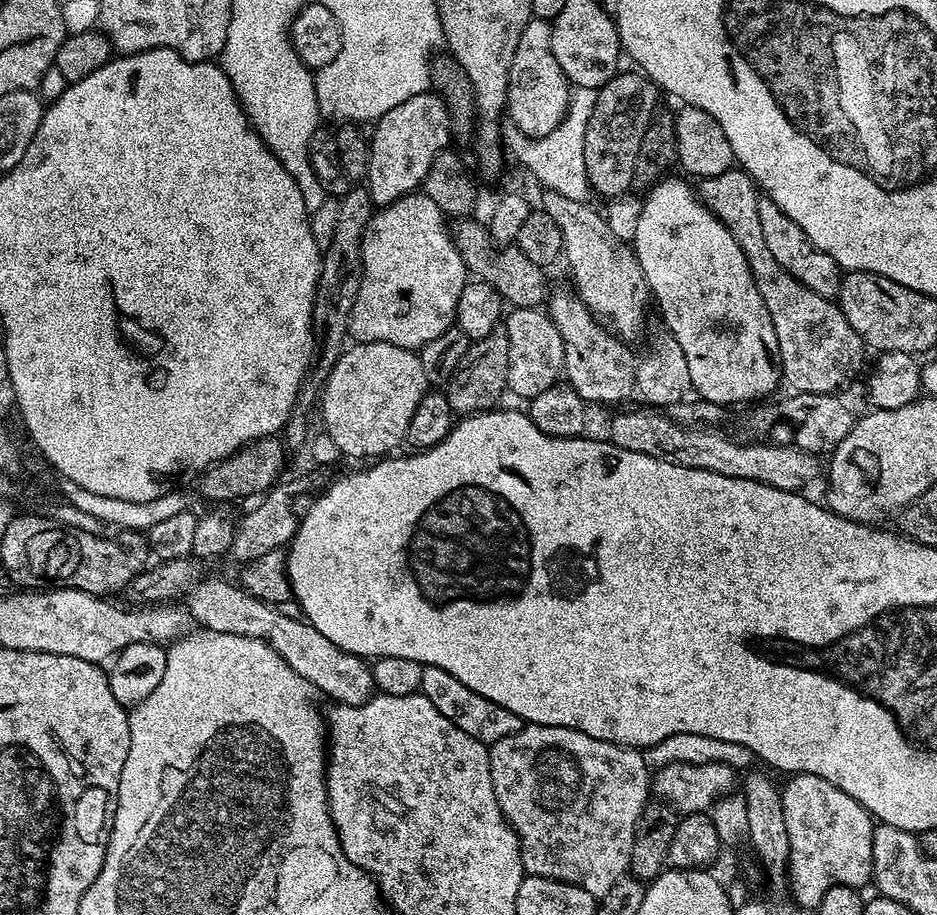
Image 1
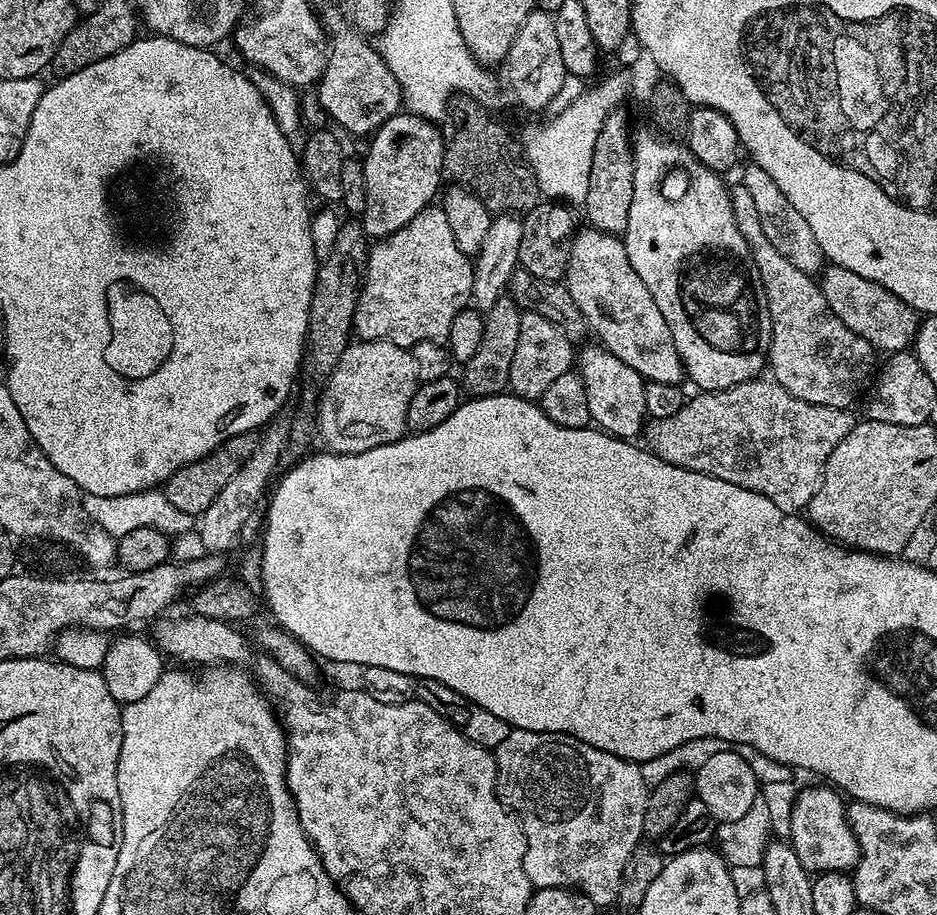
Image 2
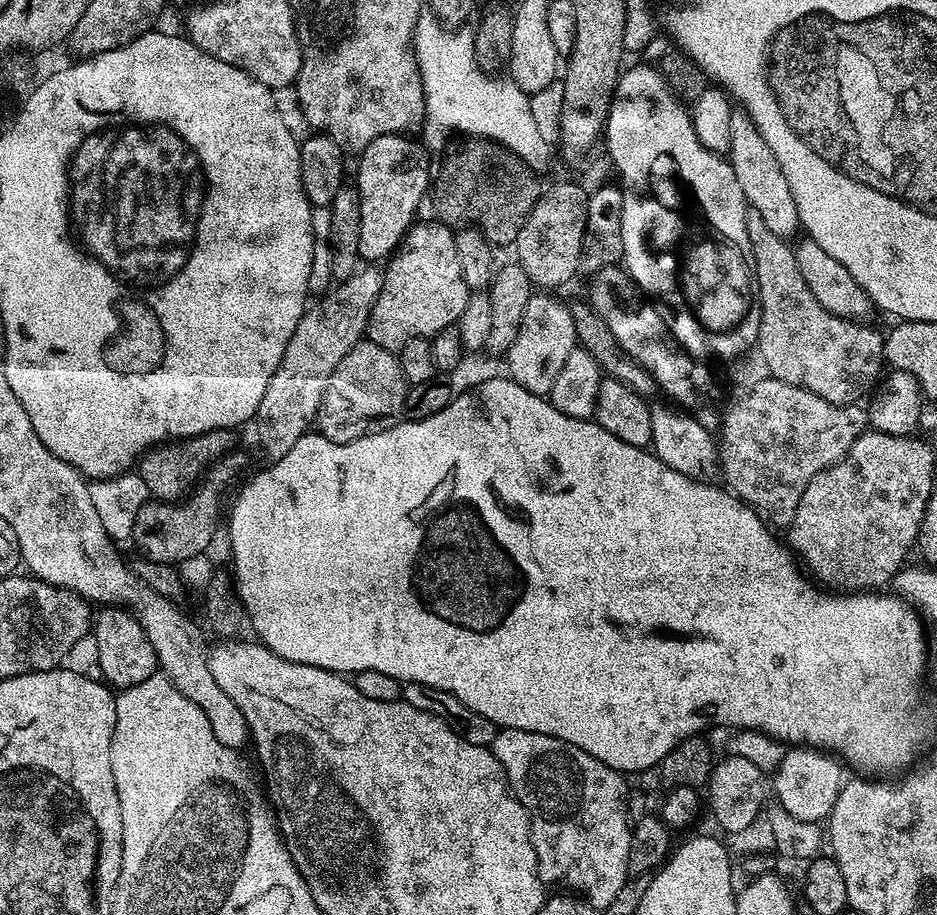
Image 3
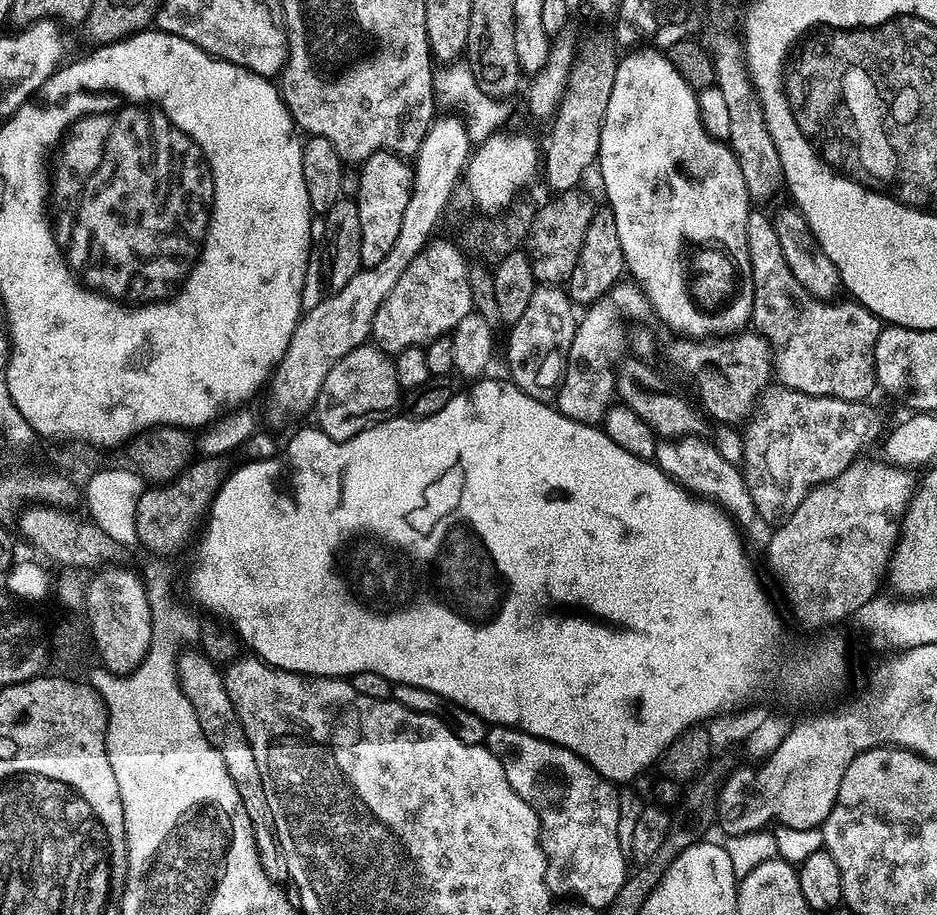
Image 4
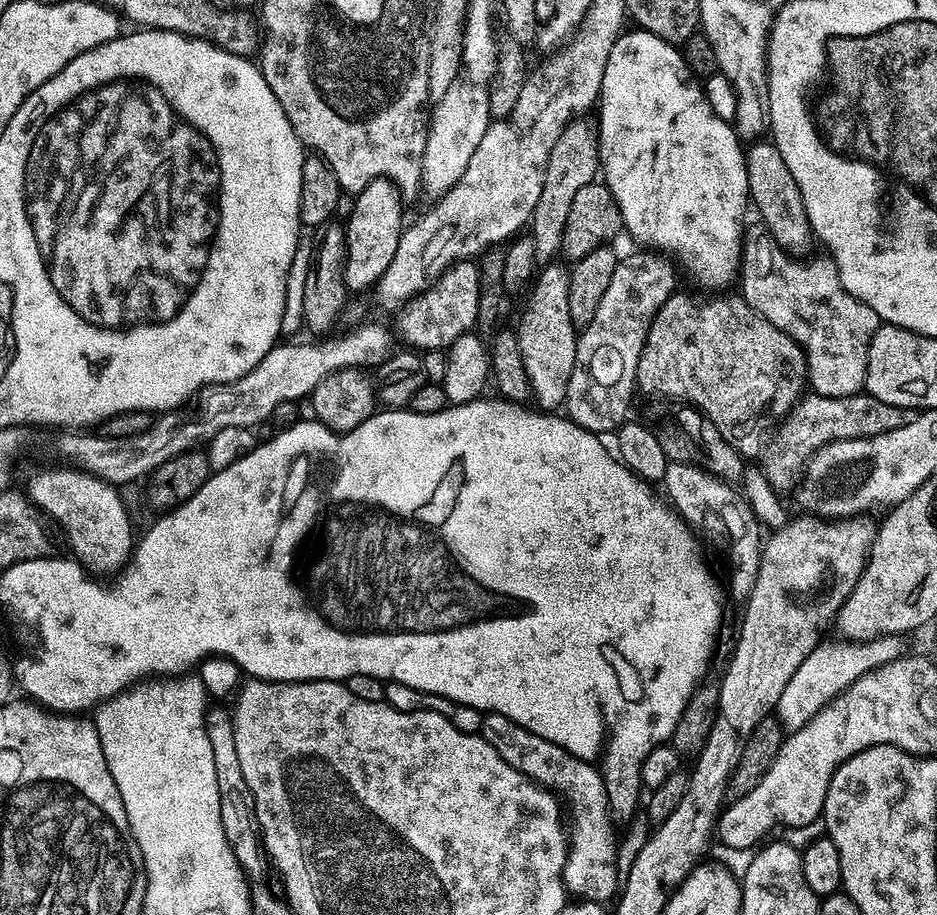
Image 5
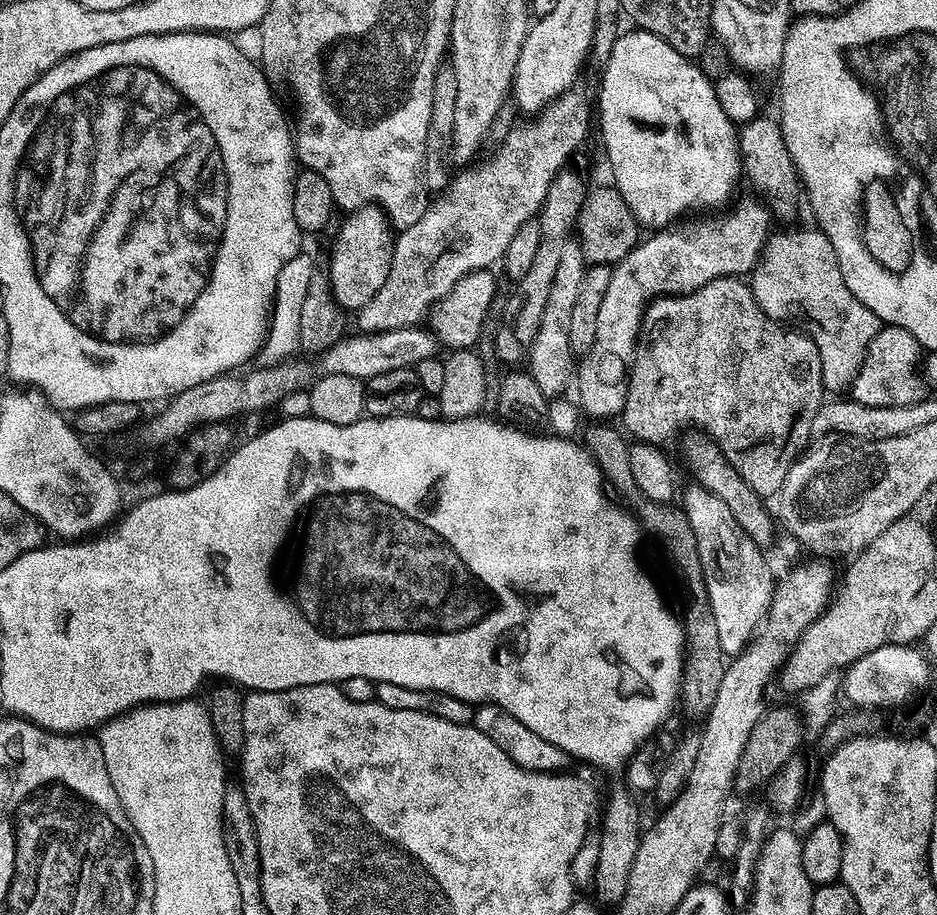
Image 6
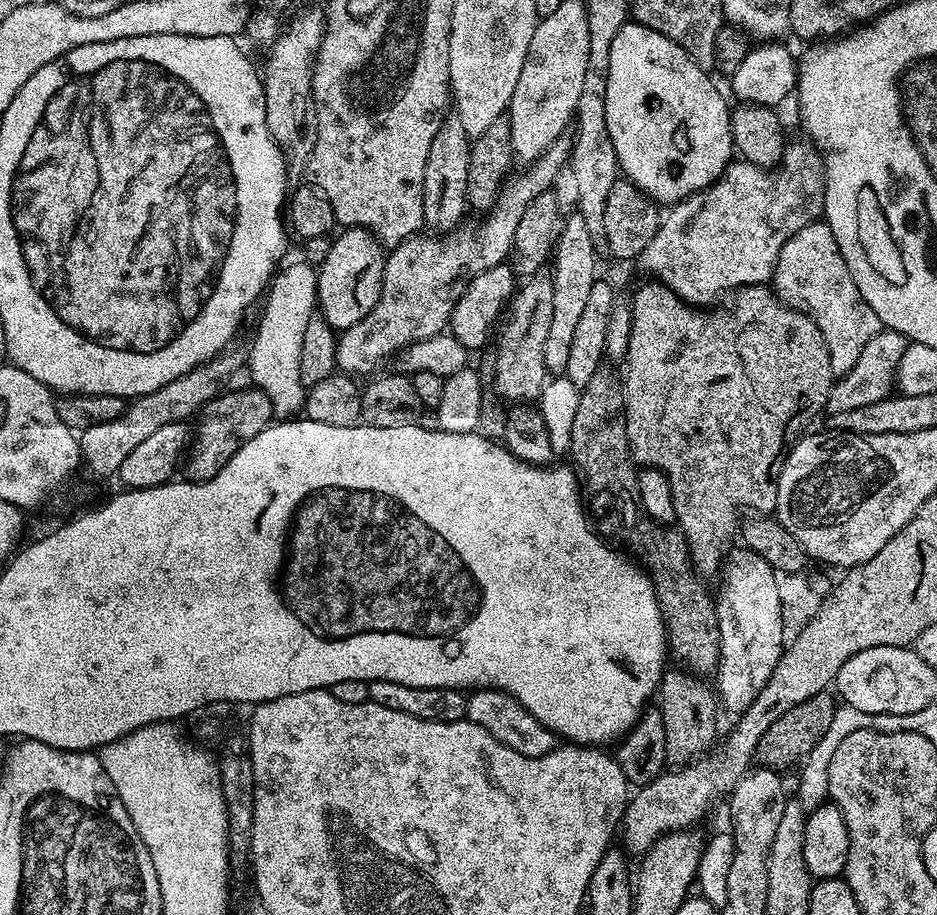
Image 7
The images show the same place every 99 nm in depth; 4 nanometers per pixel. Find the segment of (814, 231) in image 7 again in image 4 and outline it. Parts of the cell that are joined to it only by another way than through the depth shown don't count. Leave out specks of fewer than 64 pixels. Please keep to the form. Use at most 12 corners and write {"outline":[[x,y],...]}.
{"outline":[[749,211],[751,327],[802,394],[877,391],[879,316],[790,274],[771,219]]}

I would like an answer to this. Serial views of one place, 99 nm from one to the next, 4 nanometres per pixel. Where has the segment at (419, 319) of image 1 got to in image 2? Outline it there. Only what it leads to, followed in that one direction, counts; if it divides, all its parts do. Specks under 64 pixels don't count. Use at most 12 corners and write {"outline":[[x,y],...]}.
{"outline":[[440,206],[369,247],[352,327],[443,341],[473,261]]}

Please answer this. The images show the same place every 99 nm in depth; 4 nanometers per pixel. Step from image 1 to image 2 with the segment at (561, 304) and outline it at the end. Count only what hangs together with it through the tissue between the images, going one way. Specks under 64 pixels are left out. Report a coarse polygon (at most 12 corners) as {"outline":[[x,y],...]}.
{"outline":[[599,343],[578,352],[591,423],[619,440],[646,427],[645,379]]}

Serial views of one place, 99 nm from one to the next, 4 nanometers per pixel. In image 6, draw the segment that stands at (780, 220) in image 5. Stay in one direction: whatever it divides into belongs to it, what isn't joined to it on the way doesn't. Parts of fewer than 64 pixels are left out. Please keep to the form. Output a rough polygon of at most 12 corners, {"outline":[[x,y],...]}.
{"outline":[[764,114],[739,129],[742,172],[788,220],[802,185],[782,130]]}

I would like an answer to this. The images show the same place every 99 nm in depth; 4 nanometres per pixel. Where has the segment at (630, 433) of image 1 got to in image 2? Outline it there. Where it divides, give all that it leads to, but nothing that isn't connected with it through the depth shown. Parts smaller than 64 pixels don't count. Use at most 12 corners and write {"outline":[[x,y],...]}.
{"outline":[[771,378],[647,421],[648,451],[807,509],[849,409]]}

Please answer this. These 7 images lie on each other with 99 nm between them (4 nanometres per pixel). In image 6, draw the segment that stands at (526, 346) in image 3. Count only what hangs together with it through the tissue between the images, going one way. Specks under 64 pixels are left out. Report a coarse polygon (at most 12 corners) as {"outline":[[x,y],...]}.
{"outline":[[579,243],[562,246],[526,368],[547,398],[574,376],[570,314],[584,277]]}

